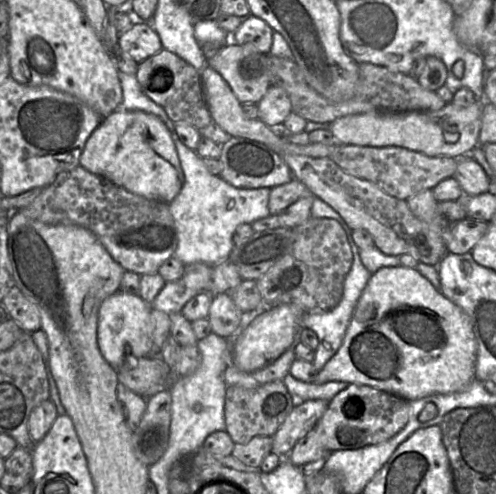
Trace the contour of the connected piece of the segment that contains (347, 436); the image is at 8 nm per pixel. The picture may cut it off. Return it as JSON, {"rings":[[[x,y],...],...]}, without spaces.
{"rings":[[[349,384],[329,402],[315,428],[328,452],[354,450],[392,438],[406,426],[409,414],[409,401],[370,386]]]}

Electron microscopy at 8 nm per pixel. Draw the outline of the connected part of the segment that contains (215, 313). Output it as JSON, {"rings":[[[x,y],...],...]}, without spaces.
{"rings":[[[214,293],[208,314],[212,332],[223,338],[231,336],[242,315],[243,312],[235,305],[229,293]]]}

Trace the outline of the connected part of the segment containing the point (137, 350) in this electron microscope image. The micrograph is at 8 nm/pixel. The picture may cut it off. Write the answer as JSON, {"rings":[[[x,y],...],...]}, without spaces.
{"rings":[[[117,291],[102,301],[98,311],[97,343],[102,356],[113,368],[120,368],[127,355],[149,356],[151,342],[150,305],[139,295]]]}

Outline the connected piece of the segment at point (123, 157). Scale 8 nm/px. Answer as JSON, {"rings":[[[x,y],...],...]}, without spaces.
{"rings":[[[118,109],[103,118],[85,144],[80,166],[134,194],[168,204],[179,194],[184,182],[169,129],[158,116],[139,110]]]}

